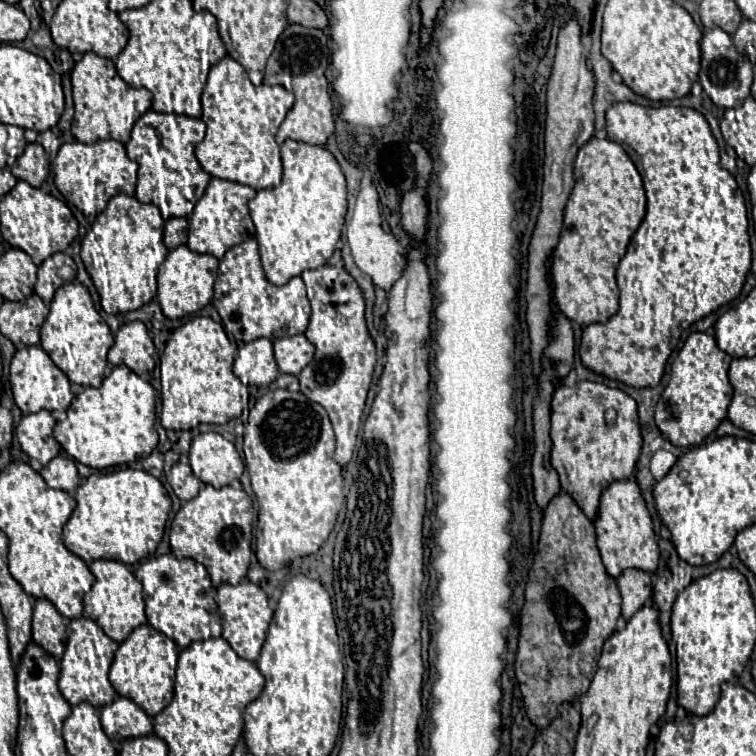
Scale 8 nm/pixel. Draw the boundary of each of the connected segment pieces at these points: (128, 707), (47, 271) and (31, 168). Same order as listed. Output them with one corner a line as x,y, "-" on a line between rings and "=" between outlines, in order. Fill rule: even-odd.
118,696
112,704
106,704
100,712
102,728
110,740
126,740
148,736
154,732
148,714
136,706
130,698
=
58,252
58,254
52,254
50,258
46,258
40,268
38,268
38,280
36,280
36,286
34,286
34,292
44,300
44,304
48,306
52,302
52,296
56,292
56,288
60,288
66,280
62,278
60,270
62,268
72,268
76,272
76,264
70,256
66,256
64,252
=
28,144
24,154
10,168
10,172
18,180
28,182
30,186
40,186
44,182
44,178
48,176
48,170
50,170
50,162
40,144

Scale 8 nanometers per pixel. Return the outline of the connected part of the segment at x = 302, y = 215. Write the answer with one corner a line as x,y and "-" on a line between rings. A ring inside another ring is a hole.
286,140
280,148
284,176
280,186
258,190
250,200
262,268
266,278
280,286
304,270
324,266
340,240
346,216
346,180
334,154
324,146

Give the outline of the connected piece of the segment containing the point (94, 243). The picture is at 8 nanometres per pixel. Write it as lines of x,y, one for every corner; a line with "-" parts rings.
128,194
114,196
108,202
108,206
96,216
90,231
81,241
80,256
86,266
86,272
90,274
100,294
100,304
106,312
118,314
118,312
138,310
156,296
158,266
164,262
168,254
168,248
162,242
162,232
164,232
164,220
160,216
160,210
154,204
142,204
136,200
136,196
128,196

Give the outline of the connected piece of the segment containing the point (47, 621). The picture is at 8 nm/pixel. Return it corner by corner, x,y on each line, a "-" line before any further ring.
38,598
32,616
32,640
60,660
66,644
66,620
46,598

